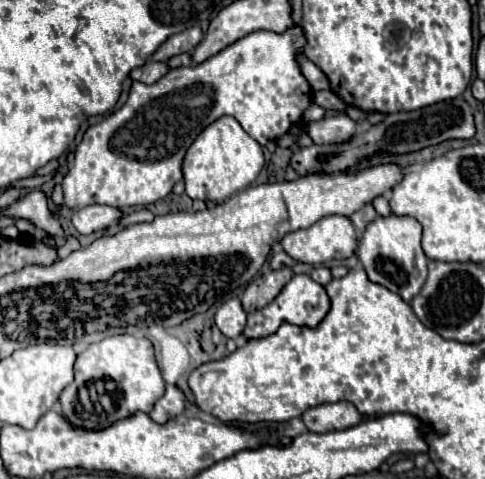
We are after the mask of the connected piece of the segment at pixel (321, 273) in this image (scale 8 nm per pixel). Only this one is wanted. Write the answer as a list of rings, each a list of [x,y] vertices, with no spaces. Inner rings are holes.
[[[316,266],[316,268],[312,270],[310,278],[312,278],[314,282],[322,284],[322,286],[326,286],[326,284],[328,284],[328,280],[332,280],[332,276],[330,276],[330,270],[328,270],[326,266]]]

